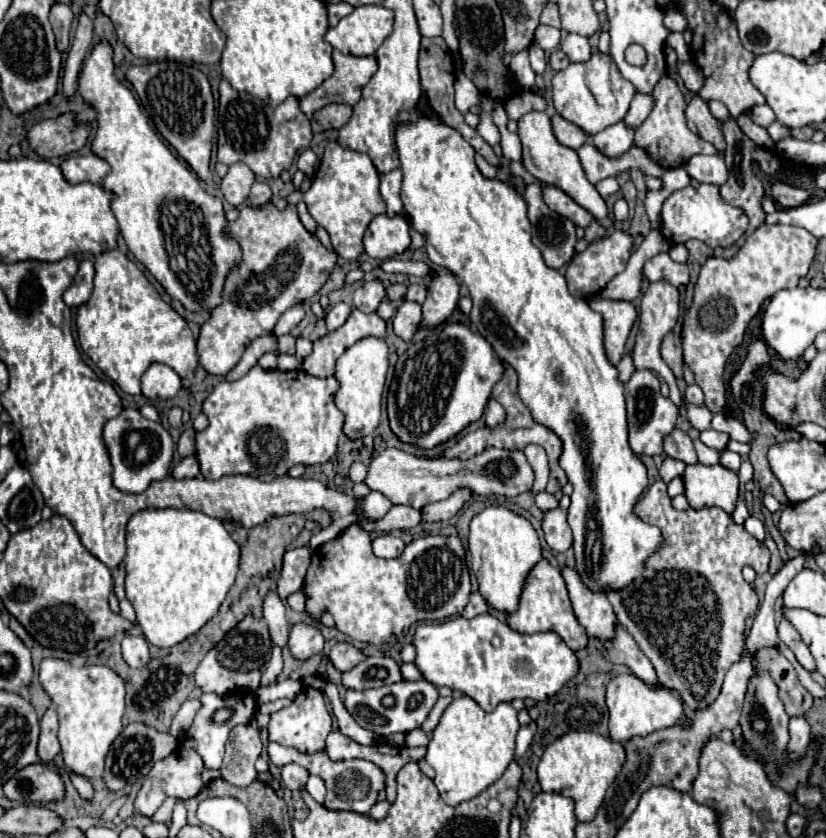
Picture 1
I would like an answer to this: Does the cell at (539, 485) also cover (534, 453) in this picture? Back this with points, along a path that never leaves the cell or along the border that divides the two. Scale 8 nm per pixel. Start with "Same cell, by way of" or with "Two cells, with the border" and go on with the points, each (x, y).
Same cell, by way of (541, 481), (535, 463)

